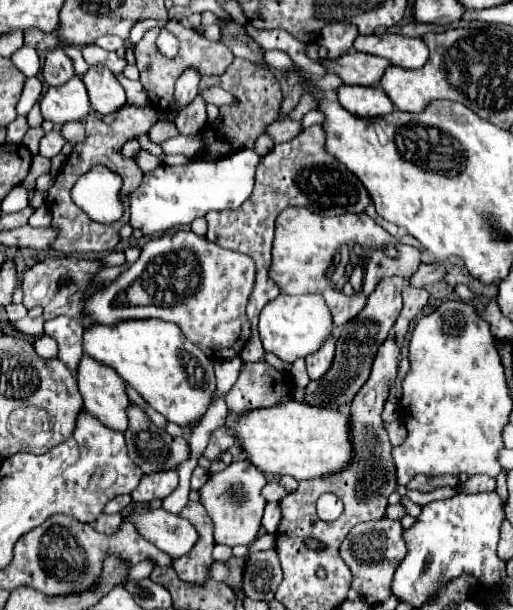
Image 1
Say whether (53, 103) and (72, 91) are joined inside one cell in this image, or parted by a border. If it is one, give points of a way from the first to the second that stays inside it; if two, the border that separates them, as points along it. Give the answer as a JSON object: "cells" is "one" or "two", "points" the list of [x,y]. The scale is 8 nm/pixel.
{"cells":"one","points":[[48,101]]}

